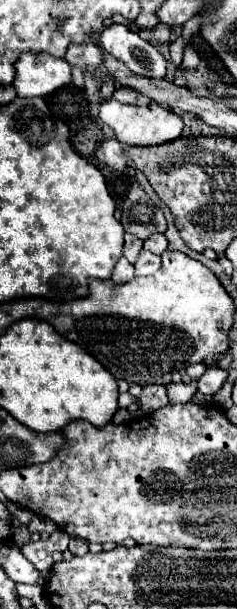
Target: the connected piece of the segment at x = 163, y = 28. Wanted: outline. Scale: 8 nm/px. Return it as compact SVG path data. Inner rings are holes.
M161 23L159 27L155 27L155 31L143 31L143 39L157 41L157 43L167 43L169 41L169 27Z

